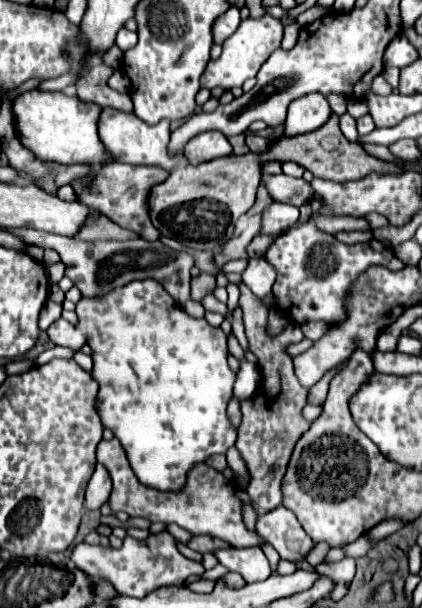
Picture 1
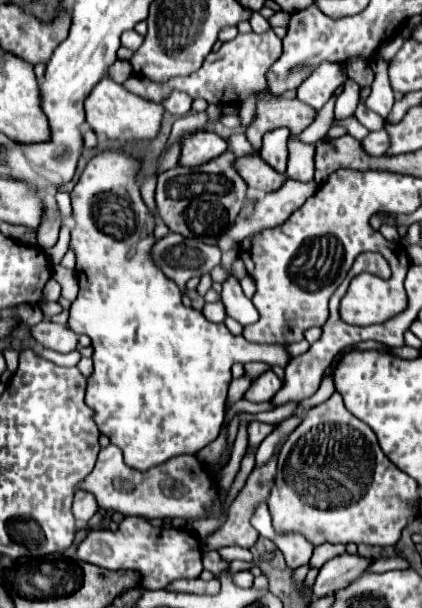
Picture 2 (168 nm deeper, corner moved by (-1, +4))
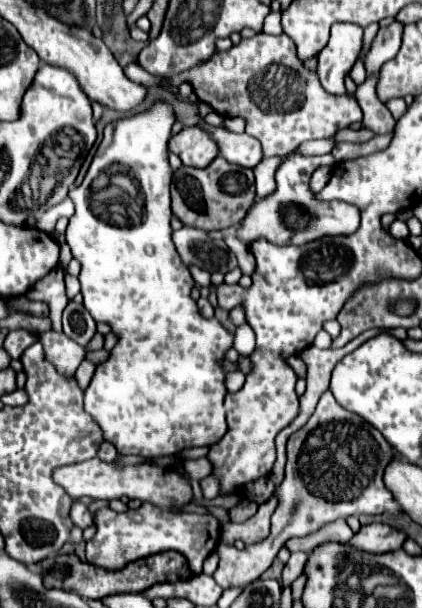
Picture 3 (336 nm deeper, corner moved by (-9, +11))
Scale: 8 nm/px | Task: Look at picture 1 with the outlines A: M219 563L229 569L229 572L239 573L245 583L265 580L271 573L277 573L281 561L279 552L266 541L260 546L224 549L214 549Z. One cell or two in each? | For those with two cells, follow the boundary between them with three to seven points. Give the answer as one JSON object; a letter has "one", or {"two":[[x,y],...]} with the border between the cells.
{"A":{"two":[[260,547],[267,558],[268,566],[272,572]]}}

